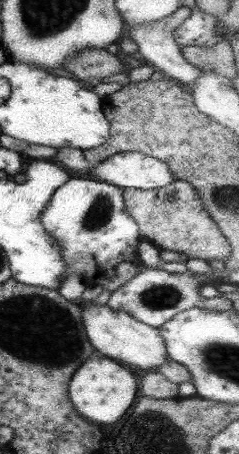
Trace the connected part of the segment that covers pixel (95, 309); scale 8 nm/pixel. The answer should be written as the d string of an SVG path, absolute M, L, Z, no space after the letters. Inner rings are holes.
M92 302L81 304L81 307L84 332L93 349L99 351L101 355L139 367L143 371L153 371L163 365L164 361L168 361L166 347L158 328L149 327L146 323L133 319L133 316L124 311L109 309L105 304L97 305Z

